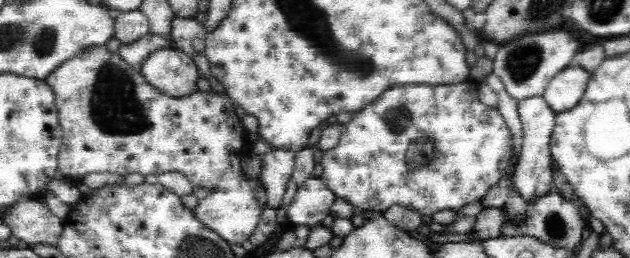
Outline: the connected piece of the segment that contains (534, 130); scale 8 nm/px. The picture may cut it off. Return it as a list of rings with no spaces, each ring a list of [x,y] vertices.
[[[542,96],[524,98],[517,102],[517,113],[523,128],[524,145],[522,145],[522,152],[514,166],[512,175],[506,180],[508,180],[510,189],[514,188],[520,199],[529,204],[532,200],[548,195],[554,187],[549,143],[551,141],[550,133],[554,127],[555,113]]]

